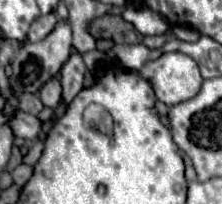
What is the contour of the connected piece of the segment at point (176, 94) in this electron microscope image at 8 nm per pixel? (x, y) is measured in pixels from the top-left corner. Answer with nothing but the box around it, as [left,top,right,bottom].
[139,53,203,105]

